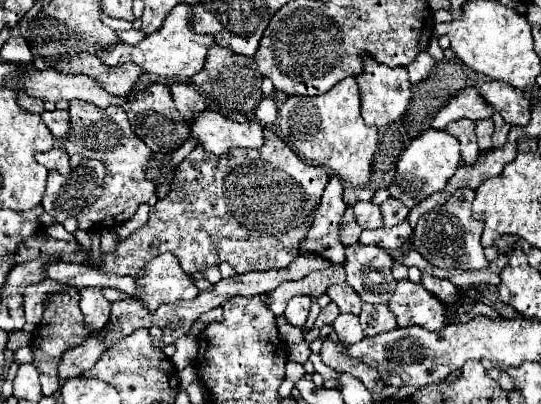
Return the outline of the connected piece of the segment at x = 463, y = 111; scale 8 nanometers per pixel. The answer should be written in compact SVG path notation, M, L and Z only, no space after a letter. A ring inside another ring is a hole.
M466 87L460 93L456 93L432 119L430 127L432 129L446 129L448 123L458 121L458 119L470 119L470 121L478 121L478 119L486 119L492 117L492 111L488 111L488 107L484 107L484 103L480 103L476 89L474 87Z

